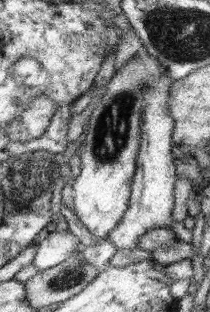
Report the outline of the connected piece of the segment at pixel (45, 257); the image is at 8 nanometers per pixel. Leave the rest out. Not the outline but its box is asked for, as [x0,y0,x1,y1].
[32,230,79,271]

